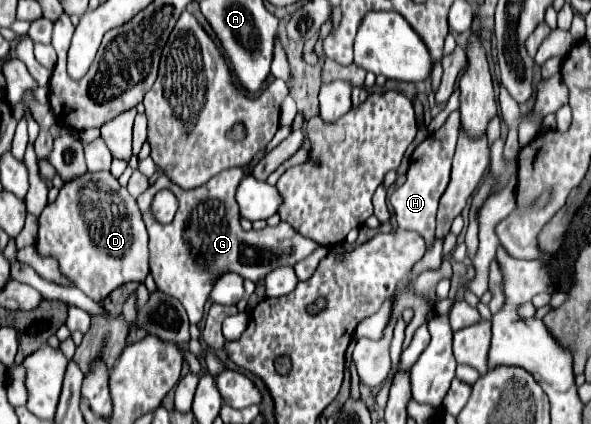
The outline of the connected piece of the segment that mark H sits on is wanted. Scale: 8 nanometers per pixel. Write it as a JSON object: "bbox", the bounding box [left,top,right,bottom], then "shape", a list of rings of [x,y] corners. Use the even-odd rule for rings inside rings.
{"bbox":[390,112,460,246],"shape":[[[452,112],[440,130],[436,130],[420,146],[416,146],[416,150],[410,156],[406,182],[400,188],[396,188],[394,194],[390,196],[390,204],[394,208],[398,226],[402,230],[414,230],[422,234],[422,238],[426,240],[426,246],[432,246],[436,238],[434,230],[436,230],[438,200],[444,194],[450,180],[450,164],[452,164],[452,156],[458,142],[458,132],[460,132],[460,112]]]}

